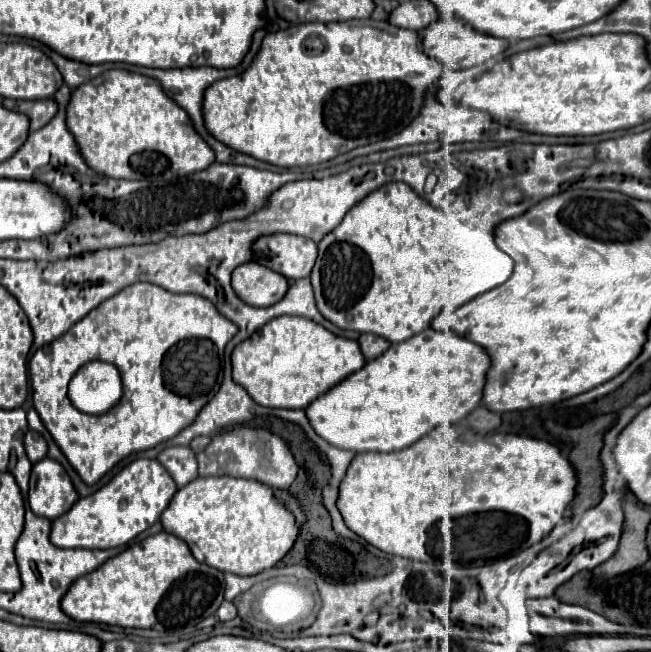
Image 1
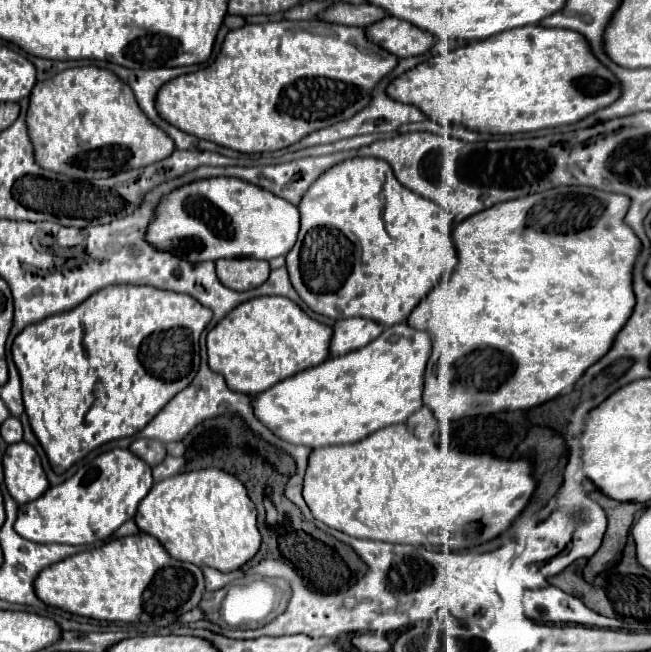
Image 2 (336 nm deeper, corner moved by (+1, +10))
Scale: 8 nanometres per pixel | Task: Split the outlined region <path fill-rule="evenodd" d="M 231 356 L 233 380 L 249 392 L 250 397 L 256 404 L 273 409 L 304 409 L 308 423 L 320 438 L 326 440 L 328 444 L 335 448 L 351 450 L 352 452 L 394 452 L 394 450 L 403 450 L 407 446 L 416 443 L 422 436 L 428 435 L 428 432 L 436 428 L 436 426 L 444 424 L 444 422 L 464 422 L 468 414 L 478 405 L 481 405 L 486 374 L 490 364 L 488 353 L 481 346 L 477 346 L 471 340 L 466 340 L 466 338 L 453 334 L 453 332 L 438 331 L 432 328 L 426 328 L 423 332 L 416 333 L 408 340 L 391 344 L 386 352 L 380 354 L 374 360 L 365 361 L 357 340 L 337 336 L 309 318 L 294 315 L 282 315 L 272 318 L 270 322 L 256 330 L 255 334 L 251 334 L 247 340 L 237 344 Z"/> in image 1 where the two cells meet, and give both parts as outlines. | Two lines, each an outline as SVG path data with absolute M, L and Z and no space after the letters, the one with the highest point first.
M294 315L272 318L247 340L237 344L231 356L232 378L236 384L249 392L256 404L273 409L306 409L316 398L365 364L357 340L337 336L309 318Z
M426 328L408 340L391 344L374 360L365 361L360 370L311 402L304 413L316 434L335 448L352 452L403 450L444 422L464 422L468 414L481 405L489 364L488 353L471 340L450 331Z

